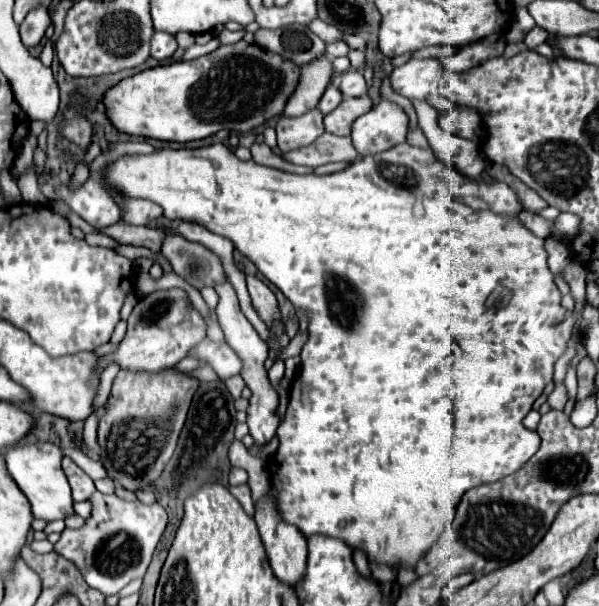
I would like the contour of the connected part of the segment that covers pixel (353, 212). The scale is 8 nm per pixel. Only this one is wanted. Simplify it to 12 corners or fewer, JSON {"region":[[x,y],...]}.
{"region":[[124,156],[308,318],[278,510],[414,564],[574,332],[504,182]]}

